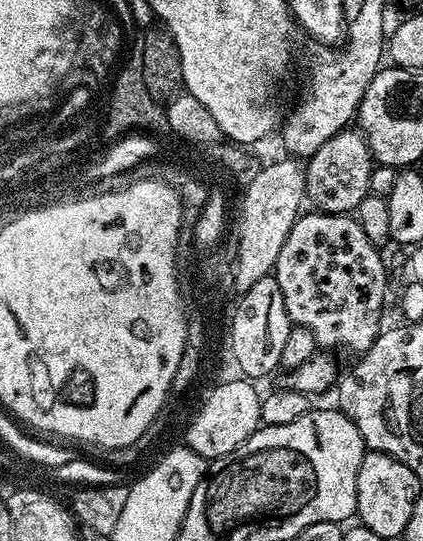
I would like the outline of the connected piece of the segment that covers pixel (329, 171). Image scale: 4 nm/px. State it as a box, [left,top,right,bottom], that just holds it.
[305,128,373,216]

